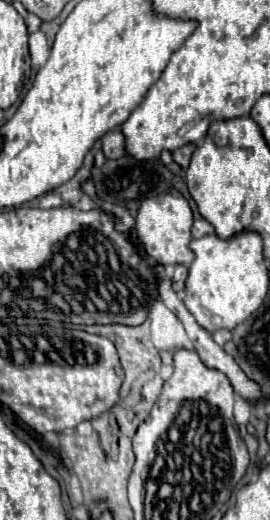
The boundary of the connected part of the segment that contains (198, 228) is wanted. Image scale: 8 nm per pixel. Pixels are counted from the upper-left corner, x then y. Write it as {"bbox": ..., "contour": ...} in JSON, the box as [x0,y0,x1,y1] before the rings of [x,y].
{"bbox":[192,219,214,237],"contour":[[[204,219],[194,221],[194,225],[192,225],[192,237],[202,237],[202,235],[210,235],[210,233],[214,233],[214,227],[208,221],[204,221]]]}

